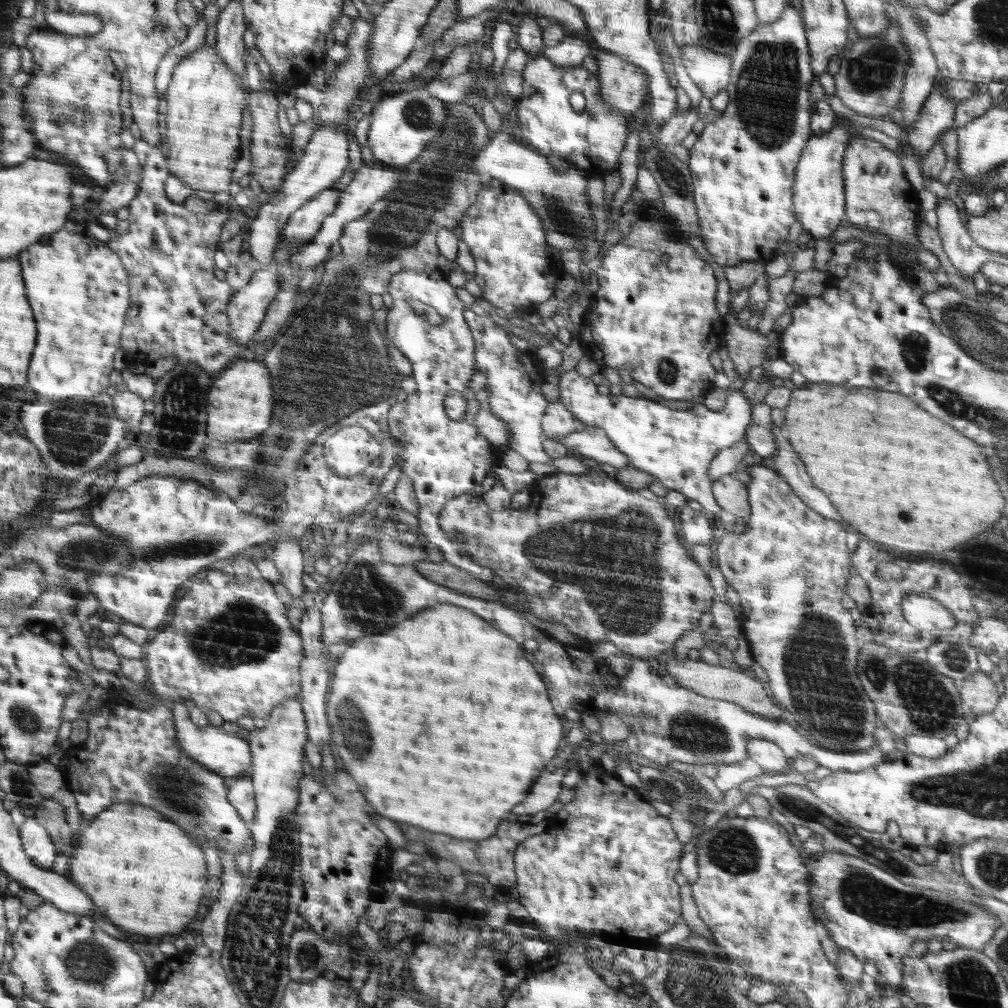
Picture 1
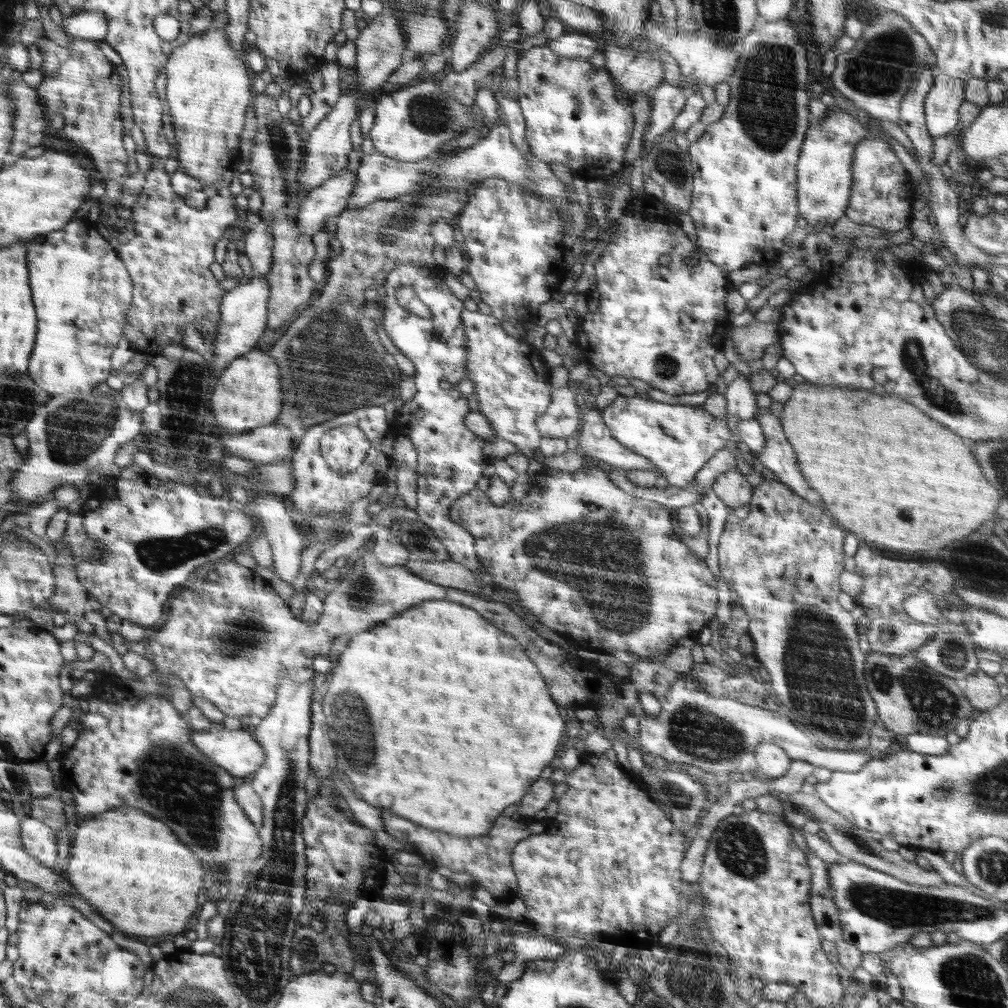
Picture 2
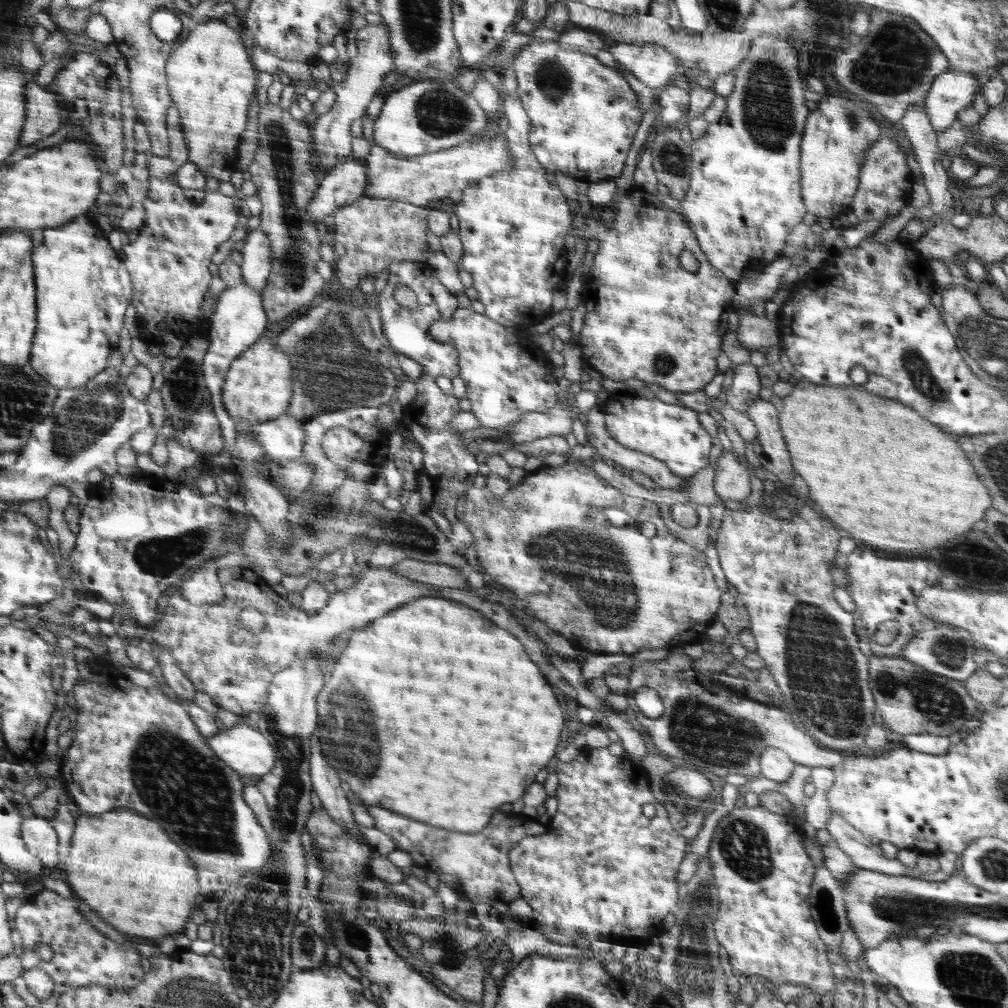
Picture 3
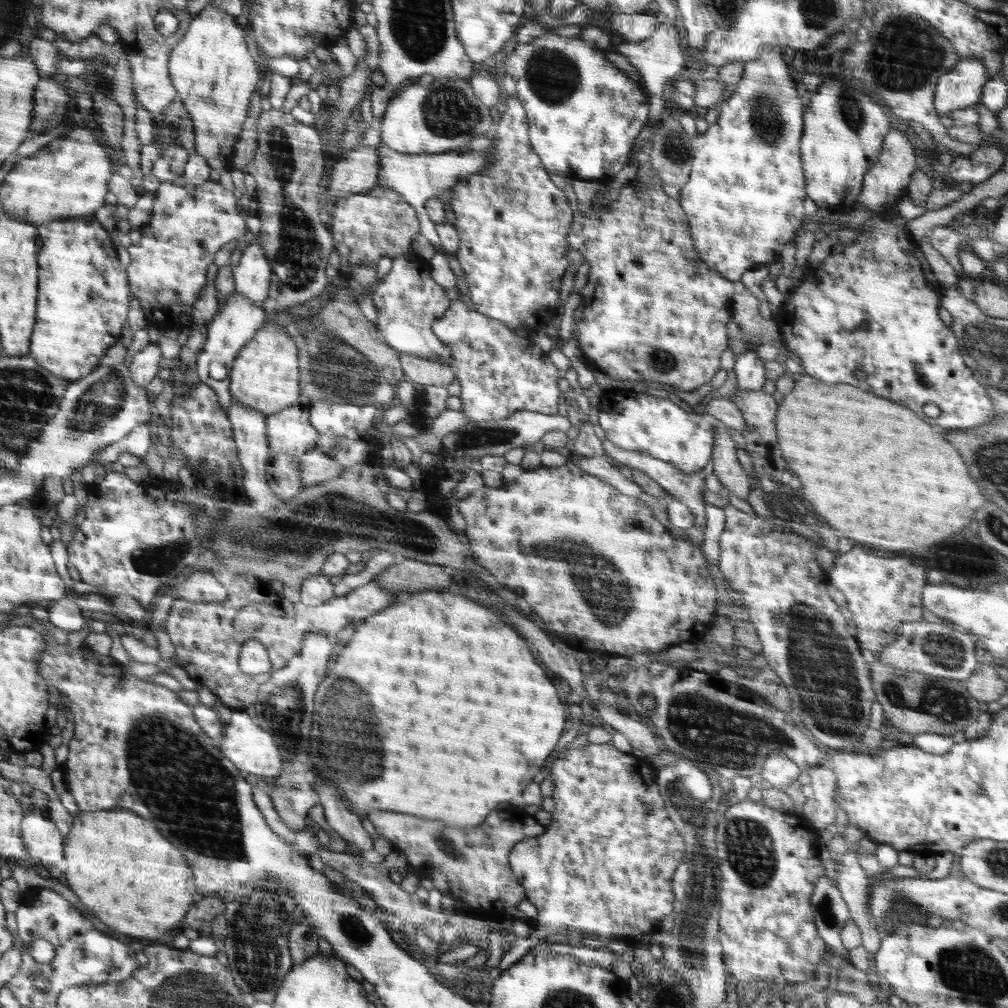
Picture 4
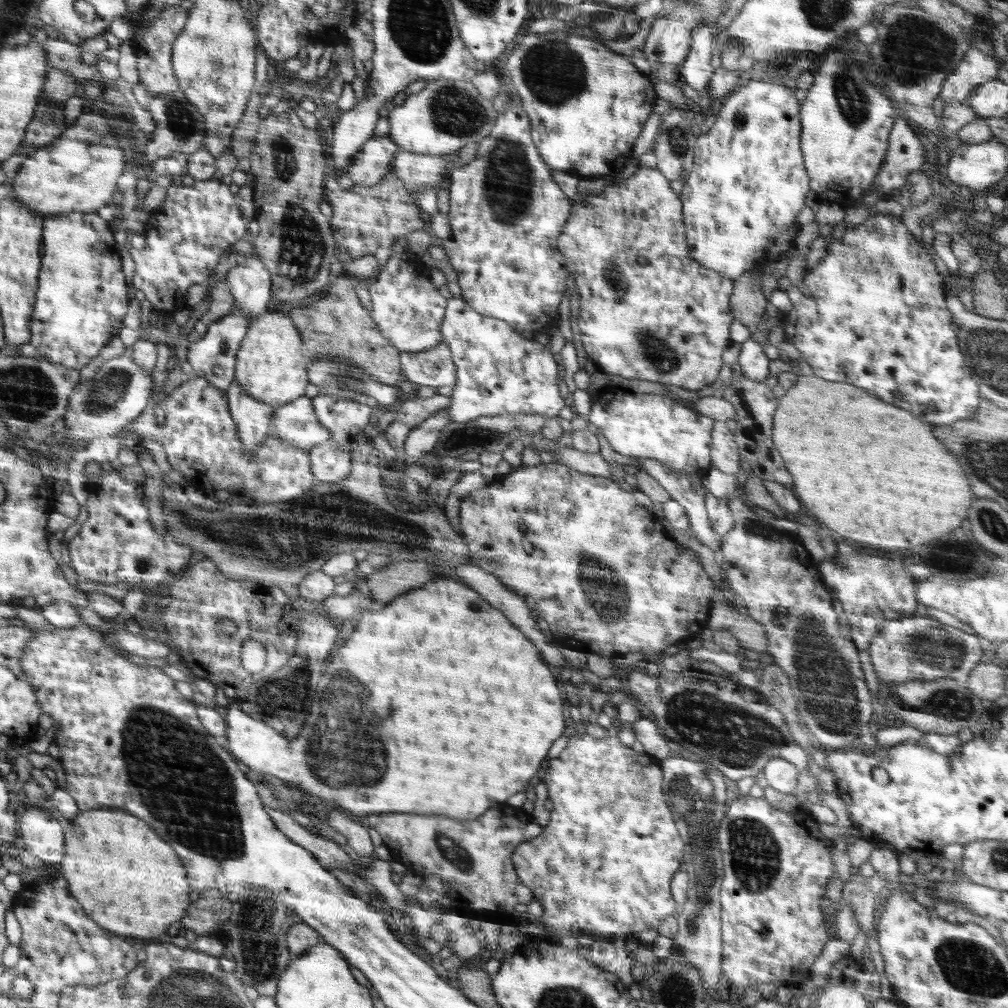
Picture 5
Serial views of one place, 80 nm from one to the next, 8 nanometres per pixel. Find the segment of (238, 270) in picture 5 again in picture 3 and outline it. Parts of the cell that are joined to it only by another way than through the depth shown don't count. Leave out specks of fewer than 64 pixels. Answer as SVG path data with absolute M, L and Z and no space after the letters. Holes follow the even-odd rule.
M260 228L249 230L242 248L243 282L256 292L264 292L271 267L271 246L267 234Z

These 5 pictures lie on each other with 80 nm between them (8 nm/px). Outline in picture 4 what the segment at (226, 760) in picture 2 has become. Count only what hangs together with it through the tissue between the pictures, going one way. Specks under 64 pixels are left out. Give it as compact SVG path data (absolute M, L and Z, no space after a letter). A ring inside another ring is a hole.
M232 712L232 720L230 720L230 724L225 724L225 726L224 736L218 747L222 754L234 763L234 766L238 766L238 770L246 770L250 774L266 776L266 778L274 778L282 774L284 764L281 749L269 731L250 720L250 716L246 712Z

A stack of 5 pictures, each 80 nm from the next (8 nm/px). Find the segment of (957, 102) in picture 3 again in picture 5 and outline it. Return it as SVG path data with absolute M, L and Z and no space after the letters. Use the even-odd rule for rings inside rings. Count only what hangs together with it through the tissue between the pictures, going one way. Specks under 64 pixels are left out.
M975 46L968 49L956 70L946 77L939 97L943 100L958 100L964 104L979 85L998 78L998 56L982 53Z

